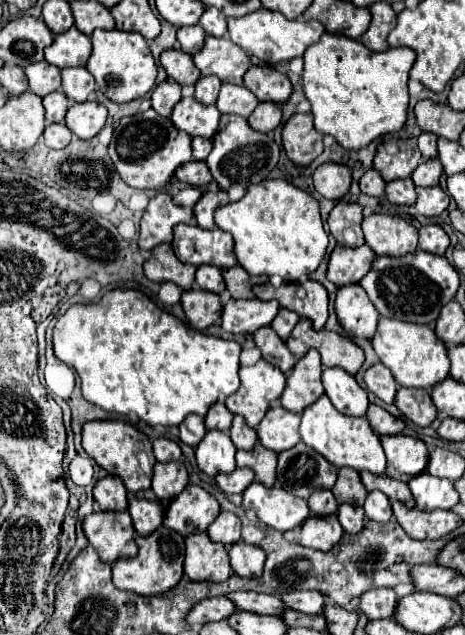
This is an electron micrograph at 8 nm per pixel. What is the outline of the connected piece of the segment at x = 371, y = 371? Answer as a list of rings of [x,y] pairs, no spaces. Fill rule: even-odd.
[[[377,363],[377,365],[373,365],[373,367],[369,367],[365,371],[365,383],[367,383],[367,389],[373,391],[385,403],[393,403],[395,401],[397,381],[395,381],[391,371],[383,363]]]

